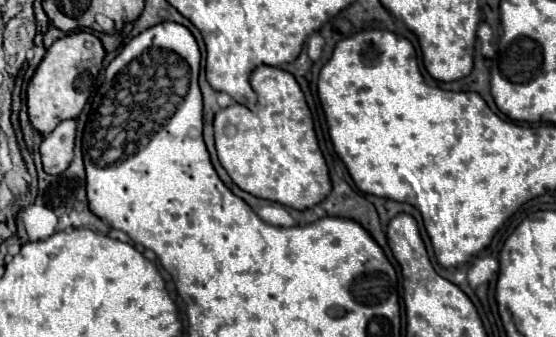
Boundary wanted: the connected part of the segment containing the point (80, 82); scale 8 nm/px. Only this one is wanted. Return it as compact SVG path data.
M88 31L72 33L54 41L28 85L28 115L36 131L48 135L60 121L76 119L80 115L90 97L94 79L102 69L104 55L106 51L100 39Z

